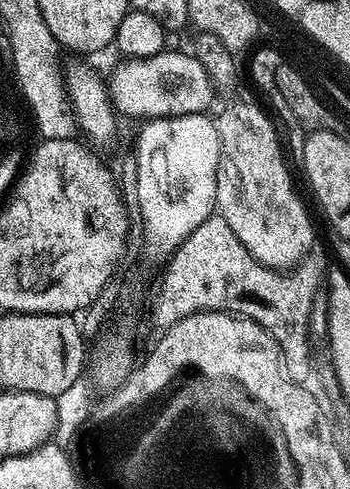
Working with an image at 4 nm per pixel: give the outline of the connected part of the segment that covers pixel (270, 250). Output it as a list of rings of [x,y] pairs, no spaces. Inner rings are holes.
[[[231,102],[220,114],[216,113],[214,119],[219,137],[215,197],[218,217],[223,218],[229,228],[233,228],[233,236],[237,236],[237,240],[241,240],[241,244],[245,244],[247,251],[263,266],[283,272],[302,263],[303,253],[315,242],[315,226],[291,183],[291,174],[287,171],[286,160],[283,159],[285,146],[281,141],[281,134],[275,131],[270,116],[255,102]]]

